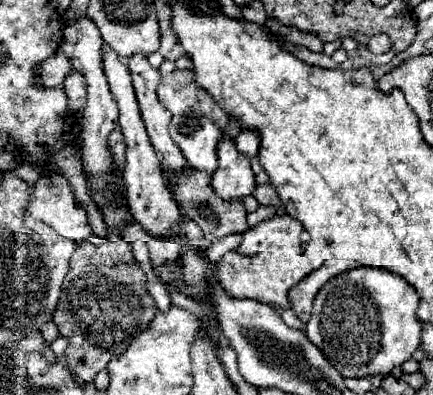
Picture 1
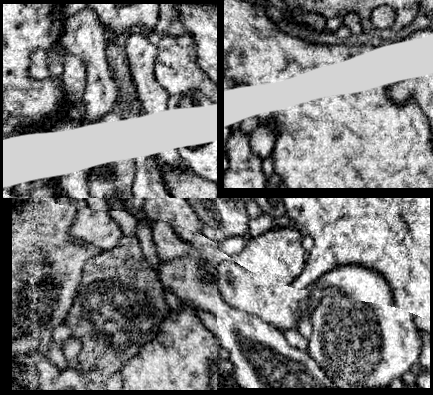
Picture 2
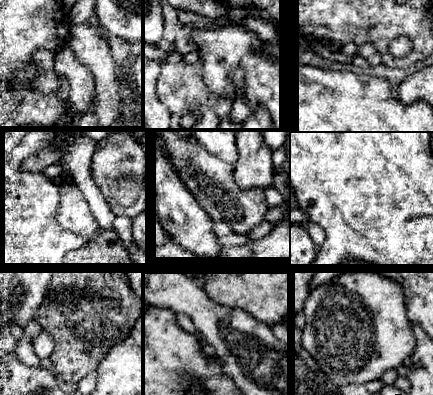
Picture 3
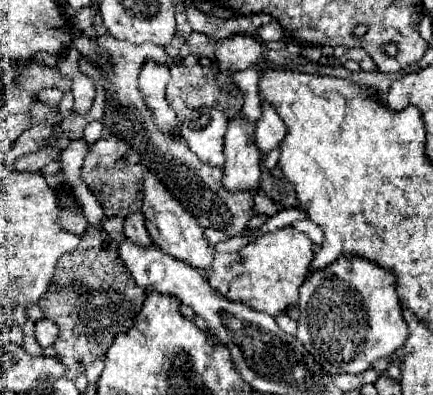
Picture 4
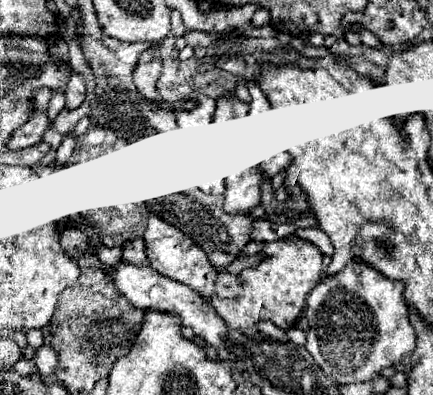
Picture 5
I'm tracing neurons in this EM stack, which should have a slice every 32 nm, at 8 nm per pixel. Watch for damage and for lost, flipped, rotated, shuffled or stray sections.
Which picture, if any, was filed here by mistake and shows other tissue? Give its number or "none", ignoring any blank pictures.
none

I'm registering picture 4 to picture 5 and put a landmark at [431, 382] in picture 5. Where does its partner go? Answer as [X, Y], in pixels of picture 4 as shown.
[422, 371]

